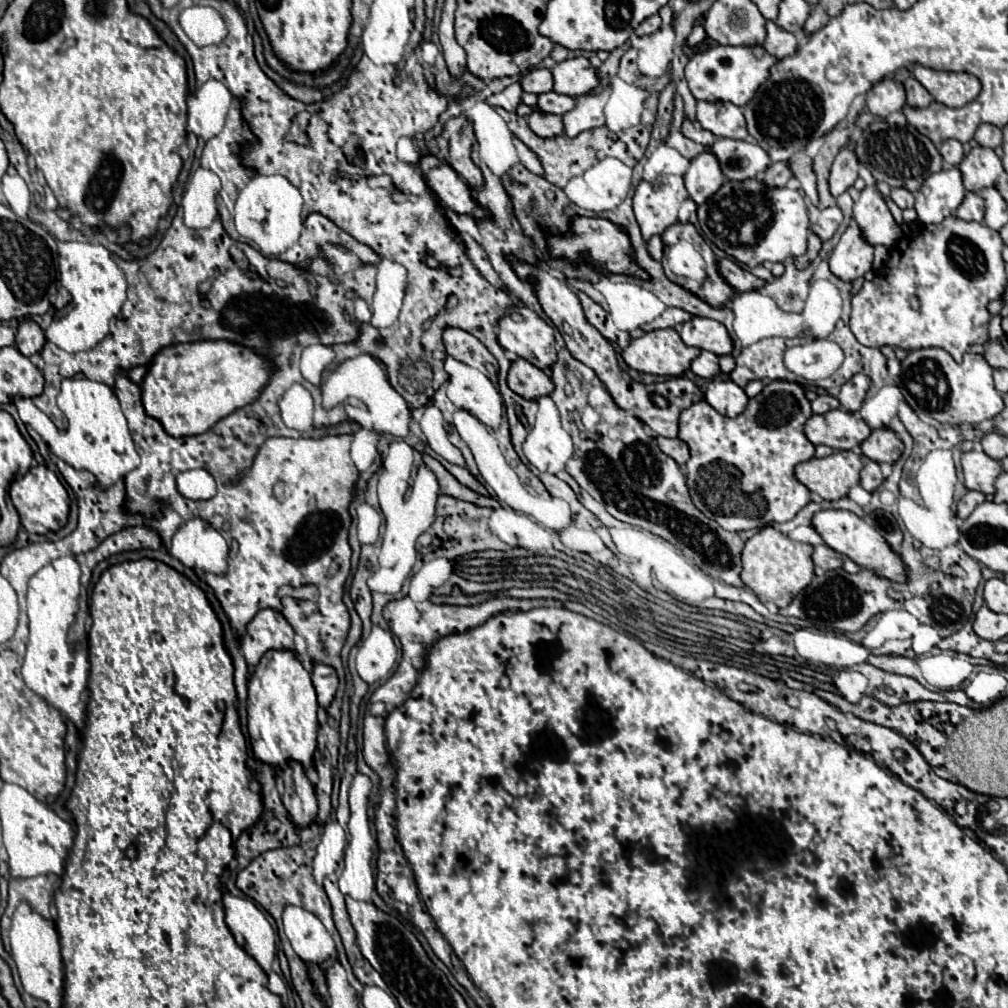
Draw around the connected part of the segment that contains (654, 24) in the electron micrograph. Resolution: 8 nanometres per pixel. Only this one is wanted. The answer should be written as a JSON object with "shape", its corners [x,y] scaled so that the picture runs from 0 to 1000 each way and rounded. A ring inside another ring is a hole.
{"shape":[[[649,14],[649,16],[641,18],[641,20],[631,28],[631,36],[645,36],[645,34],[649,34],[651,30],[655,30],[655,24],[657,24],[655,16]]]}

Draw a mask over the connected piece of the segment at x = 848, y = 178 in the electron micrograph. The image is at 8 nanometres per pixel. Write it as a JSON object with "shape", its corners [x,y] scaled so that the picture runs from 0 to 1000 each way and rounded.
{"shape":[[[835,147],[833,153],[829,155],[827,163],[825,163],[825,171],[823,171],[823,192],[827,196],[831,196],[833,192],[837,192],[847,179],[851,177],[851,159],[849,153],[841,147]]]}

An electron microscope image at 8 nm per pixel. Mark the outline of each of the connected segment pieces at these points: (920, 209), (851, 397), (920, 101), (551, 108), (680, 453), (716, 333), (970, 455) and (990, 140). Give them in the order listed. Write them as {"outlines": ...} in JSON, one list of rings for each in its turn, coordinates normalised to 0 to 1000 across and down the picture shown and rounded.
{"outlines":[[[[950,167],[933,169],[919,177],[909,188],[909,210],[911,218],[917,222],[931,222],[938,214],[946,214],[948,206],[954,202],[958,188],[954,183],[954,173]]],[[[849,371],[849,373],[843,375],[841,379],[837,379],[837,381],[835,381],[835,387],[833,387],[833,391],[831,391],[831,397],[833,397],[835,405],[841,407],[841,409],[853,407],[861,383],[863,383],[863,375],[859,375],[857,371]]],[[[905,75],[897,81],[897,89],[899,89],[899,103],[905,107],[919,107],[927,99],[921,93],[921,89]]],[[[542,91],[542,93],[534,95],[534,107],[536,107],[536,111],[558,115],[569,107],[569,97],[558,95],[552,91]]],[[[653,433],[651,437],[653,437],[655,446],[657,446],[661,452],[669,454],[675,462],[679,462],[679,460],[683,458],[683,454],[685,454],[685,450],[683,450],[683,442],[681,442],[675,435],[661,435],[661,433]]],[[[688,313],[685,319],[675,323],[675,333],[683,343],[702,347],[710,353],[726,351],[728,347],[728,339],[722,327],[710,317]]],[[[956,448],[954,450],[956,482],[974,490],[986,490],[986,476],[994,468],[992,458],[986,458],[976,448]]],[[[972,125],[966,133],[966,139],[972,143],[972,145],[978,145],[978,147],[988,147],[994,143],[994,129],[988,127],[988,125]]]]}

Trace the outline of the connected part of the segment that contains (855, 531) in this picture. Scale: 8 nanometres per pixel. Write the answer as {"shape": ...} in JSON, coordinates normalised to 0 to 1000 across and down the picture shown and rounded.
{"shape":[[[813,506],[808,510],[808,516],[806,516],[806,522],[808,526],[817,534],[817,538],[841,552],[845,558],[849,558],[853,563],[861,563],[865,565],[869,571],[873,573],[881,573],[885,577],[901,577],[901,562],[897,560],[895,552],[883,544],[883,540],[879,538],[879,534],[867,526],[867,522],[859,520],[855,514],[851,514],[849,510],[841,508],[841,506]]]}

